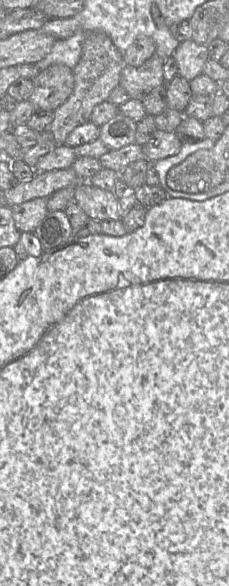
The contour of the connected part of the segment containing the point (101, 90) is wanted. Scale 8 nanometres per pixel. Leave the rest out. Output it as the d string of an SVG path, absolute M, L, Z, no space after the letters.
M101 28L86 30L81 57L72 69L74 89L70 97L53 112L49 132L57 145L63 145L76 127L90 121L94 108L108 100L113 89L120 85L122 70L126 66L124 54L115 46L110 36Z

